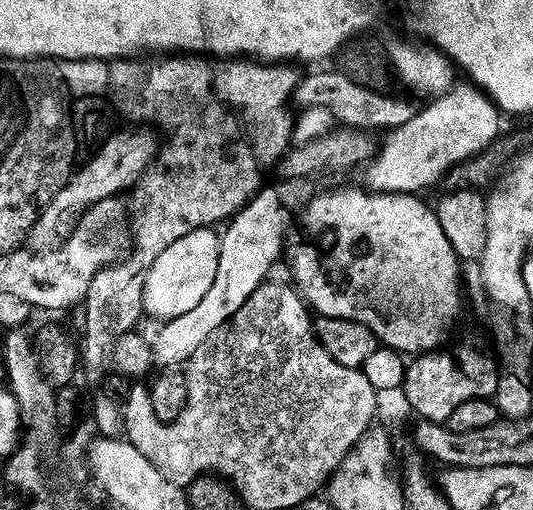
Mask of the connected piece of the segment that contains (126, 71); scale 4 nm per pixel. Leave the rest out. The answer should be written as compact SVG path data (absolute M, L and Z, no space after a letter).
M134 55L132 57L122 57L120 59L114 60L112 64L109 65L109 87L108 92L110 94L113 93L113 97L111 96L112 104L115 106L116 112L118 114L121 113L125 117L130 117L133 121L139 121L139 122L133 122L133 123L144 123L146 126L154 127L153 125L158 125L159 128L162 129L163 132L165 132L165 141L163 137L163 144L160 146L159 152L157 153L155 160L150 164L149 168L145 170L144 173L141 174L141 176L138 178L135 184L135 188L132 190L133 193L133 207L131 203L131 216L128 218L127 226L128 226L128 232L131 234L131 244L128 246L127 252L122 256L120 259L114 261L113 264L109 264L107 266L102 267L101 270L98 271L96 275L91 279L90 286L87 287L86 295L83 300L83 308L85 307L85 345L84 341L83 344L80 346L79 349L79 365L82 370L85 371L88 380L90 382L95 383L95 381L99 380L101 376L105 373L105 365L106 369L107 366L110 364L109 356L111 355L111 351L115 347L115 339L119 339L119 335L123 335L124 333L130 332L134 328L133 325L136 323L137 320L140 319L140 317L143 317L143 310L141 307L141 300L143 299L143 283L145 282L145 276L147 275L147 271L151 267L151 263L155 263L155 259L159 259L159 255L162 253L163 250L165 250L167 247L171 247L171 243L175 243L175 239L179 239L183 235L187 235L191 232L192 229L200 229L202 227L213 227L216 226L216 221L224 222L226 219L229 219L233 217L235 213L237 213L238 210L244 208L246 204L252 198L254 197L254 194L257 193L258 190L262 188L263 182L265 180L265 172L268 171L269 168L276 166L278 162L280 162L281 158L285 156L287 150L290 148L291 142L292 142L292 131L293 131L293 124L295 120L295 113L289 110L290 101L292 98L292 95L294 91L297 89L297 82L299 80L299 73L296 73L294 66L289 63L266 63L263 61L259 61L256 59L214 59L212 56L209 55L153 55L148 58L150 61L141 61L145 60L142 59L140 56Z

